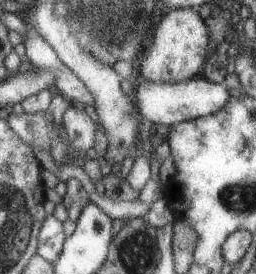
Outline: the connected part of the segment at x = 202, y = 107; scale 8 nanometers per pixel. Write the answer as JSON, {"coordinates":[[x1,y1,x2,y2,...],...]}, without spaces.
{"coordinates":[[204,76,183,83,155,83,142,79,135,94,143,119,150,119,168,127,221,111,229,104,232,97,225,83,213,83]]}

